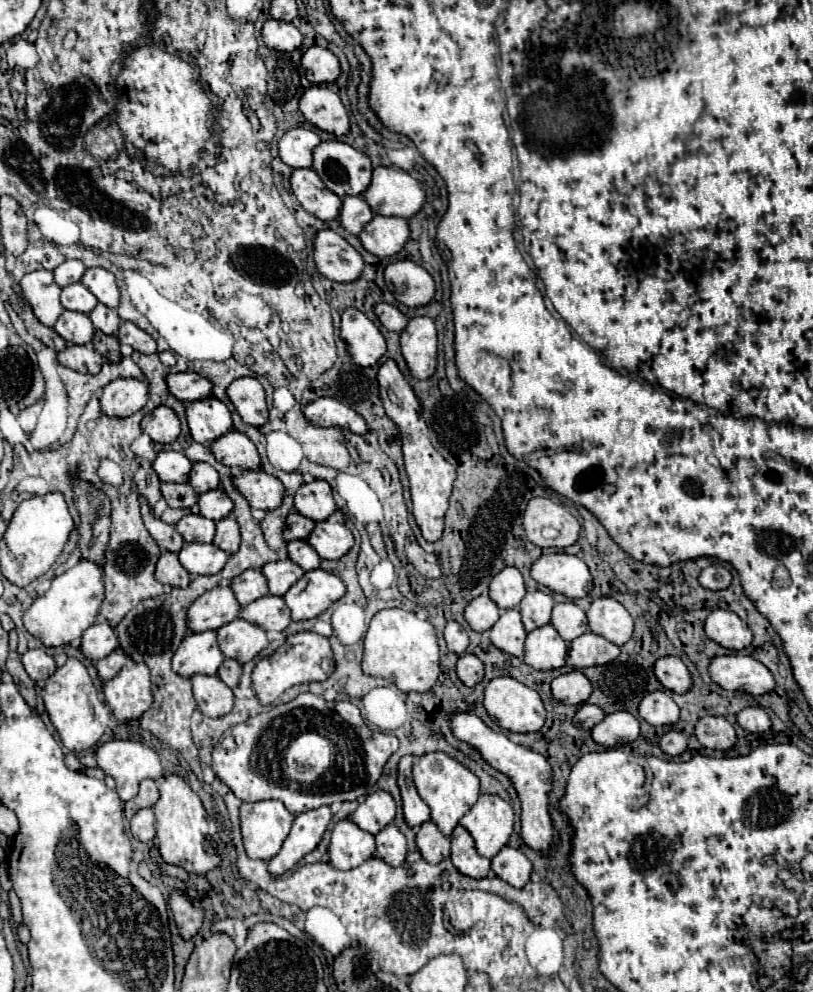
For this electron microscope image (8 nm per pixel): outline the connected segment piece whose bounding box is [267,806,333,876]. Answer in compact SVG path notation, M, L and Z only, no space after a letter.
M321 806L317 810L309 810L303 814L297 814L291 826L289 836L285 838L281 850L277 856L273 856L267 864L267 870L271 876L281 876L285 870L291 870L305 854L315 850L315 846L321 842L325 828L331 820L329 806Z

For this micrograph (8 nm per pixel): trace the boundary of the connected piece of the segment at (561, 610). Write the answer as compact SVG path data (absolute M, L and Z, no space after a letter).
M561 602L553 606L551 626L559 632L565 642L587 632L587 616L575 602Z

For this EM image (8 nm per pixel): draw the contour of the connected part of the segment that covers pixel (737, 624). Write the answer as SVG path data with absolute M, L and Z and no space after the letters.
M731 610L711 612L705 620L705 634L729 650L743 650L753 642L749 626Z

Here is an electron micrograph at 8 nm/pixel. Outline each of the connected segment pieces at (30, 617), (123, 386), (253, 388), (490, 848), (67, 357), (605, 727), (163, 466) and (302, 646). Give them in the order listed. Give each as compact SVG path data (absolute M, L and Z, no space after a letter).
M79 560L71 570L55 576L51 588L33 600L33 604L23 614L23 624L29 634L39 638L45 646L65 646L79 638L99 614L103 602L103 570L93 564Z
M119 378L103 388L101 412L109 418L133 416L147 404L147 384L133 378Z
M237 378L227 386L227 396L245 424L261 426L267 422L267 404L263 386L255 378Z
M481 794L459 824L473 836L477 852L485 858L493 858L509 842L513 832L513 808L499 796Z
M67 346L57 354L57 360L59 364L83 374L97 374L103 364L103 358L91 346Z
M629 712L607 714L597 726L591 728L591 738L607 748L623 746L627 742L633 742L637 736L639 736L639 722Z
M169 450L159 452L157 458L151 462L151 466L161 482L187 482L193 464L185 458L185 454Z
M299 632L295 636L287 636L287 642L279 646L271 656L259 660L253 668L251 682L253 690L257 694L257 700L263 706L273 704L287 688L295 684L309 684L309 682L321 682L333 672L333 652L329 646L329 640L325 636L319 636L315 632Z

